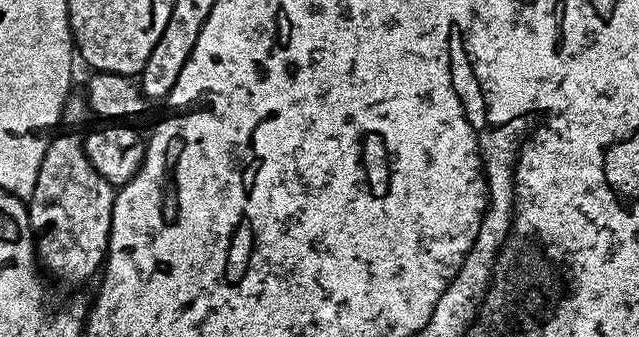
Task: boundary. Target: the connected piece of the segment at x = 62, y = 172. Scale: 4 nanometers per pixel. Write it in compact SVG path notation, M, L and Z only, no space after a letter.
M72 131L66 132L65 135L53 134L48 141L46 157L42 157L42 169L38 169L34 193L26 200L28 224L32 226L32 237L36 241L36 258L39 266L49 276L52 274L64 283L84 283L92 274L95 276L103 268L108 254L113 198L112 184L98 173L98 169L90 165L83 138L79 134L76 136Z

